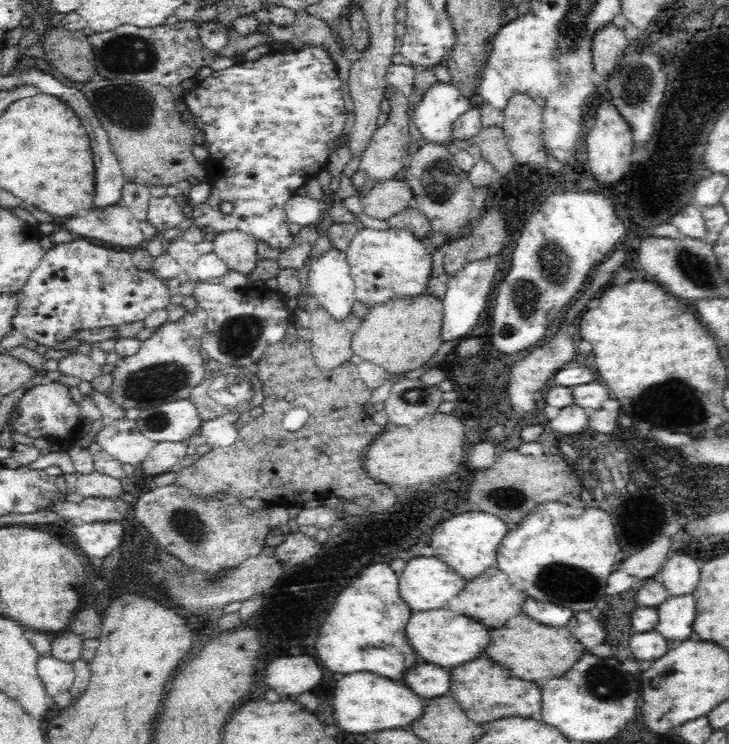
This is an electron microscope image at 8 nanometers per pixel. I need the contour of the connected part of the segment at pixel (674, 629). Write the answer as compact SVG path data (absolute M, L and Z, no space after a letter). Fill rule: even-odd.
M693 594L668 597L657 606L658 623L656 631L668 640L686 640L693 634L692 628L696 618L696 599Z

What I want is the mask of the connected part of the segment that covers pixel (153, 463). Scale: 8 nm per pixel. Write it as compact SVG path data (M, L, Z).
M160 442L148 452L148 456L138 467L146 478L156 477L168 473L179 467L179 463L186 455L188 442Z

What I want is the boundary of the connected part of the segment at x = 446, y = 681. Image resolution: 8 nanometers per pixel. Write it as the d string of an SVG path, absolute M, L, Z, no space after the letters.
M418 664L406 672L404 684L422 698L436 698L444 696L450 690L452 678L450 670L446 668L432 664Z

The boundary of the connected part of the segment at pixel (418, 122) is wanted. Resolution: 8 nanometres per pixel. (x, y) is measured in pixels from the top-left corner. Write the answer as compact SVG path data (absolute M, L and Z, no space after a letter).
M437 82L430 86L415 106L415 137L450 148L454 142L453 125L467 110L470 101L452 84Z

